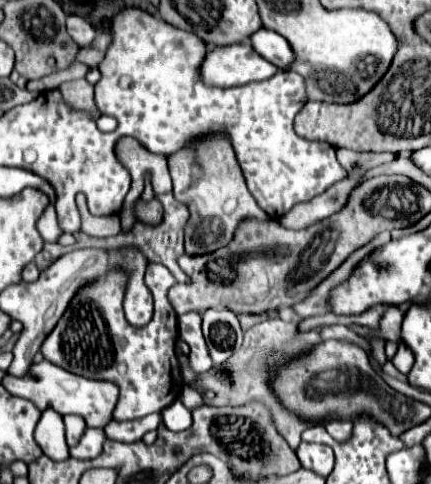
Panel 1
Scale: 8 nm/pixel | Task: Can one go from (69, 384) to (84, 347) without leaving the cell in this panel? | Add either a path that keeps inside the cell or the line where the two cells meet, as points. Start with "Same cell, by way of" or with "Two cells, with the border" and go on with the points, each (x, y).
Two cells, with the border (45, 360), (50, 361), (61, 369), (66, 369), (69, 373), (74, 373), (87, 379), (110, 381), (113, 383)

